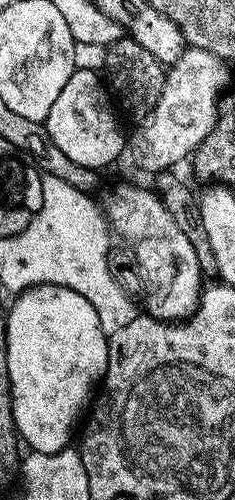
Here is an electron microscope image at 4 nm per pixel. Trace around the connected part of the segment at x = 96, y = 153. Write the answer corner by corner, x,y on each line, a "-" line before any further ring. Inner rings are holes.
74,70
69,76
69,84
61,88
61,96
57,96
53,108
49,108
45,123
47,135
51,137
53,144
57,144
57,148
61,148
61,152
65,152
69,160
77,160
77,164
93,171
98,171
99,166
117,161
123,154
123,146
125,150
123,130
119,127
120,115
113,105
112,95
104,79
99,77
93,70

